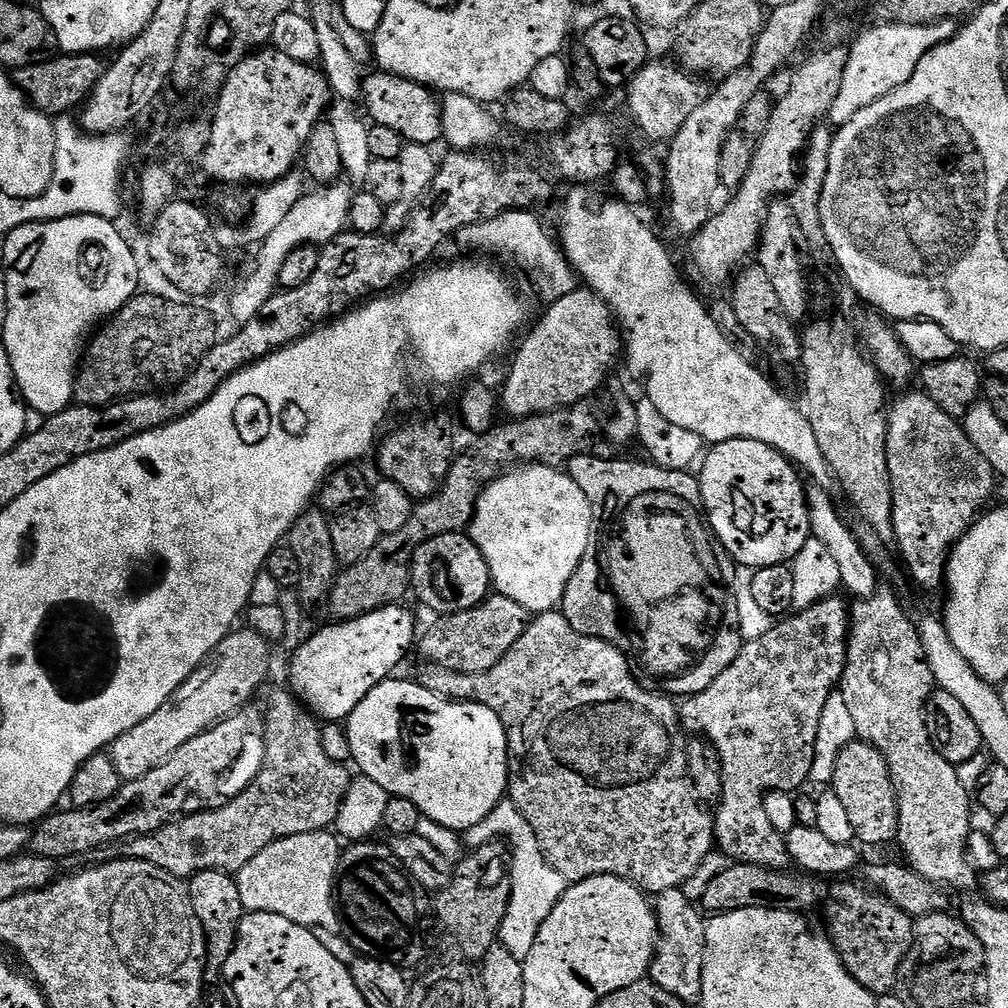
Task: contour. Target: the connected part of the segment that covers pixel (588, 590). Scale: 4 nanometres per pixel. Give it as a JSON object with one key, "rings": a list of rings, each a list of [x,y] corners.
{"rings":[[[585,454],[576,456],[568,465],[566,471],[574,482],[586,494],[586,498],[592,507],[592,514],[595,523],[598,525],[598,532],[604,535],[604,541],[600,544],[600,556],[604,559],[604,572],[608,576],[588,576],[587,567],[581,566],[576,574],[570,578],[570,582],[564,591],[562,611],[566,622],[574,626],[574,630],[583,636],[593,636],[599,640],[605,640],[612,644],[619,652],[628,657],[635,675],[649,689],[669,697],[687,698],[697,696],[702,690],[706,690],[738,658],[746,643],[744,635],[740,633],[738,622],[738,602],[735,600],[735,572],[737,563],[731,554],[720,544],[720,539],[712,533],[712,527],[708,524],[708,517],[704,511],[704,499],[700,493],[700,482],[688,471],[676,471],[674,469],[660,468],[659,465],[640,460],[603,460],[600,456]]]}

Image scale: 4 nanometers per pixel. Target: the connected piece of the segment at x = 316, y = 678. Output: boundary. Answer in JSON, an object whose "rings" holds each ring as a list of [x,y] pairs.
{"rings":[[[391,604],[385,608],[374,610],[365,616],[353,620],[332,622],[329,628],[316,630],[313,636],[296,652],[291,654],[290,691],[301,701],[309,712],[315,714],[324,722],[344,722],[348,715],[356,709],[358,702],[374,690],[384,680],[393,675],[392,672],[404,660],[408,651],[413,651],[418,640],[416,620],[400,604]]]}

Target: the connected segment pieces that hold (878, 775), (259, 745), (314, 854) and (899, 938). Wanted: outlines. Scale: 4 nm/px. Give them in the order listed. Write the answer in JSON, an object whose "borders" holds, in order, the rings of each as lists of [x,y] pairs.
{"borders":[[[[853,742],[845,746],[838,756],[838,766],[834,770],[830,788],[846,809],[850,826],[854,826],[854,834],[859,843],[888,844],[897,839],[900,823],[896,791],[886,766],[886,758],[873,744]]],[[[256,706],[242,708],[210,730],[198,734],[198,738],[190,738],[186,746],[178,746],[176,753],[162,762],[162,766],[150,770],[150,774],[140,780],[121,783],[118,794],[114,794],[110,802],[102,802],[102,806],[93,808],[69,807],[68,812],[56,810],[45,816],[31,829],[31,851],[37,856],[65,862],[71,856],[94,854],[99,848],[150,834],[195,809],[200,796],[205,796],[209,805],[216,806],[245,792],[254,778],[258,778],[265,754],[264,713]]],[[[328,830],[307,832],[304,835],[292,835],[290,838],[276,840],[236,874],[245,911],[281,914],[284,918],[289,918],[290,921],[297,922],[305,928],[322,927],[336,934],[341,933],[344,924],[336,903],[336,883],[341,855],[342,844],[339,837]]],[[[844,884],[837,892],[831,893],[826,904],[826,935],[836,947],[846,970],[862,987],[873,994],[888,994],[896,987],[896,975],[904,956],[912,949],[918,928],[913,917],[903,912],[897,904],[887,900],[879,891],[864,888],[856,884]]]]}

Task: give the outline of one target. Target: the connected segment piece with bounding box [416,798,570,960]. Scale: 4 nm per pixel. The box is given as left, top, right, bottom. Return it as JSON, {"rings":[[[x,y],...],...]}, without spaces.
{"rings":[[[505,798],[501,800],[498,807],[490,810],[490,814],[486,814],[486,818],[482,818],[482,822],[478,822],[478,826],[463,833],[462,838],[459,833],[439,825],[433,819],[424,817],[421,817],[416,833],[426,841],[433,843],[442,854],[447,856],[448,860],[453,862],[457,861],[463,853],[460,840],[465,840],[469,849],[493,843],[497,838],[503,838],[506,841],[510,849],[512,893],[508,908],[504,912],[504,921],[498,925],[498,932],[500,932],[498,940],[506,950],[510,950],[510,954],[514,954],[514,958],[525,960],[530,954],[530,950],[534,950],[534,942],[538,938],[546,918],[550,918],[554,906],[560,901],[570,882],[565,876],[558,874],[558,870],[554,870],[554,866],[550,866],[550,862],[544,857],[544,852],[538,846],[534,826],[530,826],[530,822],[526,822],[526,818],[522,818],[522,810],[518,810],[518,806],[514,806],[511,799]]]}

